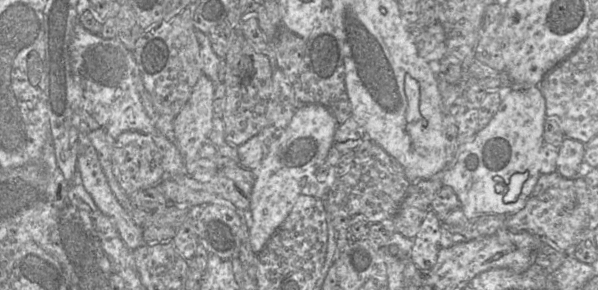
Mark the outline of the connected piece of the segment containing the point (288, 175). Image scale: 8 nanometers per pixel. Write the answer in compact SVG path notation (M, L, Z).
M302 104L280 136L267 147L260 165L253 170L255 181L250 207L243 212L243 222L248 226L248 239L256 255L285 221L305 186L311 181L317 181L316 173L334 144L338 125L325 106Z

